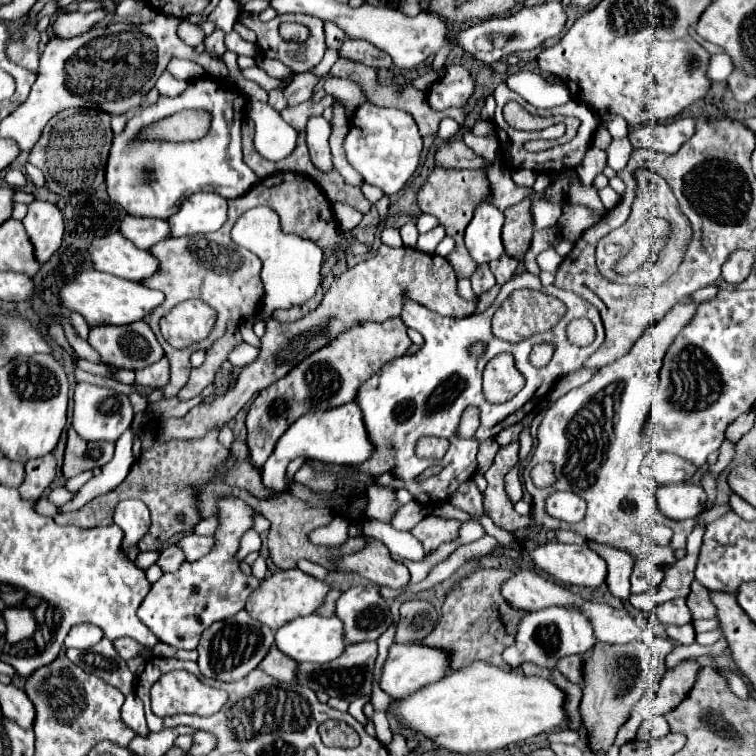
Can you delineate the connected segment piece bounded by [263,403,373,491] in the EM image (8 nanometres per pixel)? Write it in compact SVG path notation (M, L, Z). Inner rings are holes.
M347 403L335 409L327 409L327 411L309 411L307 415L303 415L299 421L295 421L285 433L283 437L277 441L275 451L271 453L271 457L267 459L265 467L263 467L263 483L267 487L273 487L277 491L285 491L285 483L287 483L287 465L297 459L319 459L319 461L327 461L327 463L363 463L365 459L371 457L371 441L361 417L361 409L357 403Z

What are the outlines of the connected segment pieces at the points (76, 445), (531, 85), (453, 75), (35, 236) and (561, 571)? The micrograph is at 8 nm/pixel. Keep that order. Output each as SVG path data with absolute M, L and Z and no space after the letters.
M69 429L67 433L67 449L65 449L65 459L63 459L63 475L75 477L79 473L91 471L93 467L99 465L101 459L101 467L109 463L109 459L115 453L115 443L109 441L85 441L81 439L73 429Z
M527 70L509 75L507 85L519 95L523 95L523 98L529 103L533 103L535 107L543 107L543 109L563 105L571 99L563 82L547 85L547 79L543 75Z
M451 63L447 65L445 77L431 85L427 101L433 109L443 111L449 107L463 107L471 93L473 93L471 73L461 63Z
M33 201L23 219L23 227L31 239L35 259L43 265L61 245L65 225L59 209L47 201Z
M559 541L535 547L531 551L531 561L537 569L563 585L599 587L607 575L607 565L595 551Z

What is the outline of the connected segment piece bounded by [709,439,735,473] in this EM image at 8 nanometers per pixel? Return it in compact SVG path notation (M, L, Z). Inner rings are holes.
M725 439L725 441L721 443L721 447L719 447L719 461L717 461L713 467L709 467L709 469L721 473L721 471L731 463L733 457L735 457L735 443L729 441L729 439Z

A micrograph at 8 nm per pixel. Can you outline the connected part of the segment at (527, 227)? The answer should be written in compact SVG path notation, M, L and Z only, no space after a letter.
M527 199L505 209L505 225L503 225L501 237L503 237L507 255L521 259L531 245L533 231L535 231L535 225L531 215L531 203Z

